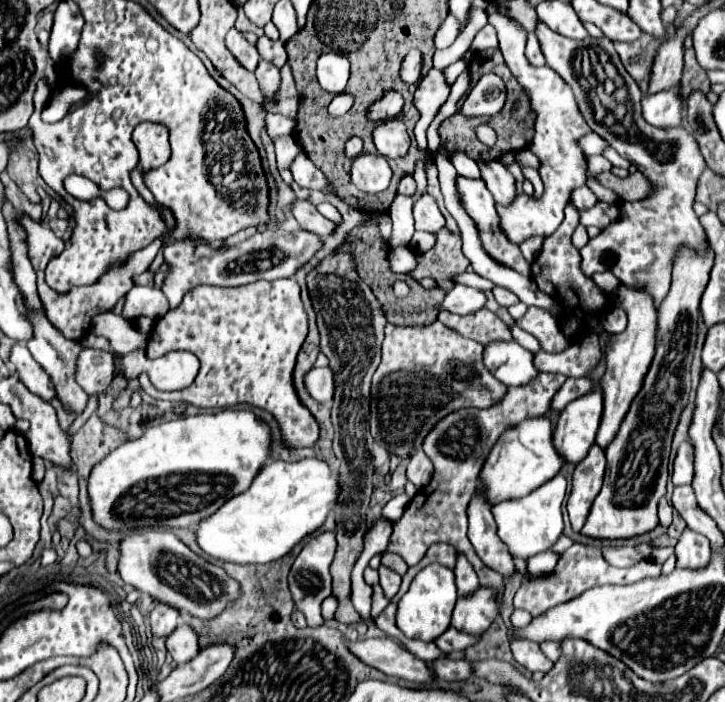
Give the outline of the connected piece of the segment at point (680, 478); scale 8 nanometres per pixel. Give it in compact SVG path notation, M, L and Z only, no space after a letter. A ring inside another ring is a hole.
M683 442L677 450L675 462L673 462L673 476L671 476L673 484L691 484L693 480L693 452L691 452L691 444Z

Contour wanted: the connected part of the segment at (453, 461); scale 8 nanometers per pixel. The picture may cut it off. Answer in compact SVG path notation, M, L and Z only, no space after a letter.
M537 374L531 382L523 386L509 386L505 396L489 406L489 408L459 408L445 418L441 418L433 430L427 434L423 442L423 450L429 456L429 460L435 466L431 482L423 488L421 494L417 494L411 504L407 506L405 514L395 520L393 534L389 540L389 546L385 552L399 554L407 566L415 566L427 552L427 548L435 542L445 542L455 546L457 552L465 554L467 560L473 564L479 582L487 584L497 590L497 598L503 598L505 590L505 578L499 572L493 572L487 568L479 556L475 554L469 538L467 538L467 504L477 488L477 478L481 472L481 466L491 452L493 444L499 440L501 432L527 420L537 418L549 412L549 404L555 396L555 392L561 388L565 378L561 374Z

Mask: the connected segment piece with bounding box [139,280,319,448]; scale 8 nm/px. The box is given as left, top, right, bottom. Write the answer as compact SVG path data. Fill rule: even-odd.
M259 280L239 288L199 286L187 292L179 308L155 322L153 340L145 350L149 358L159 358L171 350L195 352L201 360L195 382L177 392L157 390L149 384L149 376L139 376L139 382L143 392L155 400L187 402L199 408L227 408L247 402L275 414L289 446L313 446L319 438L319 426L311 412L301 406L291 382L295 358L305 336L307 314L295 280Z

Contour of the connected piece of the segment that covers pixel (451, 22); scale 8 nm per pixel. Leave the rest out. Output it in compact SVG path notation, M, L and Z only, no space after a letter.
M449 14L447 16L447 20L439 26L439 30L437 30L437 34L435 34L435 50L443 50L443 48L449 48L453 42L455 42L455 38L457 38L457 28L459 28L459 24L457 24L457 20Z

